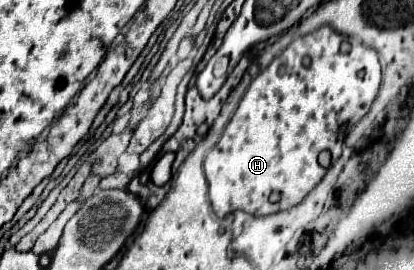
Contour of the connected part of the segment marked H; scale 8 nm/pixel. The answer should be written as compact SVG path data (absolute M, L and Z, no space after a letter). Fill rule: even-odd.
M320 27L320 29L316 29L314 33L308 33L308 35L304 35L304 37L296 37L296 39L284 49L284 53L278 55L278 57L276 57L264 71L260 71L260 75L250 83L250 87L248 87L244 99L240 101L240 105L238 105L238 109L236 109L236 113L234 113L234 117L232 117L232 121L226 125L224 135L220 137L218 145L208 153L208 157L206 157L206 161L204 161L204 171L206 171L208 185L210 185L210 201L212 201L214 213L216 213L220 219L226 217L228 213L234 213L234 211L244 211L244 213L250 213L250 215L270 215L270 213L276 213L276 211L290 209L290 207L298 205L298 203L320 183L320 179L322 179L324 173L326 173L326 169L318 165L318 153L320 153L320 151L330 151L330 153L332 153L332 159L338 159L338 157L340 157L340 153L342 153L342 141L340 141L338 133L340 133L342 125L348 123L348 127L350 127L350 125L354 125L356 121L360 121L360 119L368 113L370 105L374 103L374 99L376 99L376 95L378 95L378 87L380 87L380 61L378 61L378 53L376 53L372 47L362 45L358 39L348 39L348 37L340 35L340 33L336 33L332 27ZM342 41L348 41L348 43L350 43L350 51L348 51L348 53L342 53L342 51L340 51ZM272 191L280 191L280 193L282 193L282 201L280 201L280 203L270 203L270 201L268 201L268 197L270 197Z

